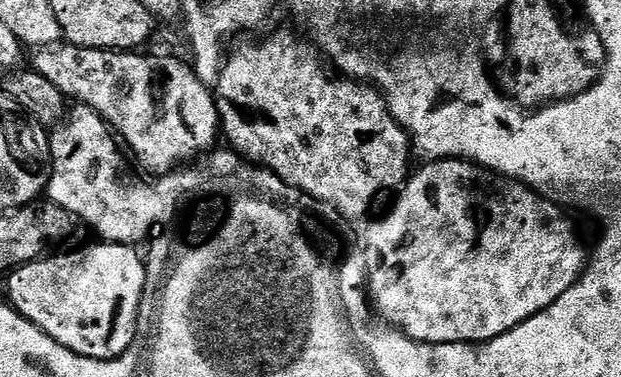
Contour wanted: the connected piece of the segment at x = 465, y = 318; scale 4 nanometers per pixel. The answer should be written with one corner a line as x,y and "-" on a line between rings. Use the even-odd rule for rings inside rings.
417,166
411,170
411,183
413,182
413,196
403,196
399,200
399,252
380,252
385,244
385,235
389,226
379,218
373,219
374,211
364,209
361,216
365,219
358,221
356,226
361,233
361,241
368,245
368,295
374,308
381,314
382,321
404,332
411,339
427,343
455,343
467,342
493,342
499,335
505,334
511,328
527,321
531,316
537,315
543,308
547,308
577,283
587,265
587,246
581,243
573,222
568,218
566,211
555,202
542,197
536,190
530,189
522,182
512,180
494,180
488,173
480,169
468,170
465,166

